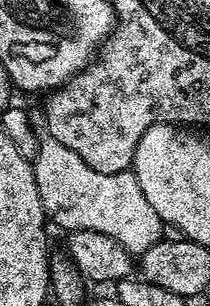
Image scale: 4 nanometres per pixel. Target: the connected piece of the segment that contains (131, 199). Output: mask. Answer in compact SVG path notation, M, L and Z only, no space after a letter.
M50 135L39 141L32 169L45 217L53 225L56 223L68 232L98 230L98 234L110 234L114 242L133 254L150 250L163 237L165 223L158 218L154 206L150 206L146 194L142 194L142 186L138 186L131 171L98 174L74 150L62 146L62 142Z

